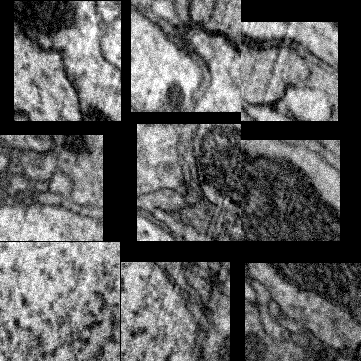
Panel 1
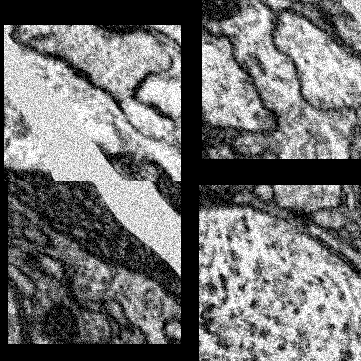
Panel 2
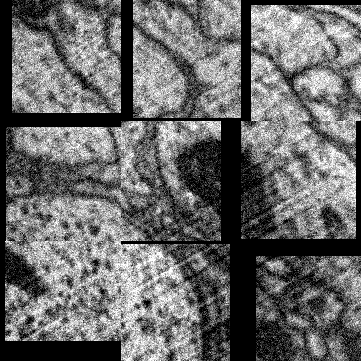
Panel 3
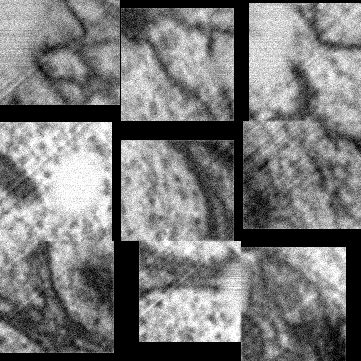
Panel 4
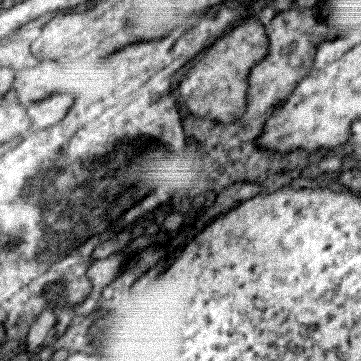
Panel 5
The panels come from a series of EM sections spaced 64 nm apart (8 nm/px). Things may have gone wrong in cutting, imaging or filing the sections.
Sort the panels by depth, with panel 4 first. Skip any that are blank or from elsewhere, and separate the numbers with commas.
4, 3, 5, 2, 1

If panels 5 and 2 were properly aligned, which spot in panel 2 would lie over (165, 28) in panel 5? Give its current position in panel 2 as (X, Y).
(30, 43)

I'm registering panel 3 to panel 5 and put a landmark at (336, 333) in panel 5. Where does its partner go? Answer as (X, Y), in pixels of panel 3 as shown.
(28, 313)

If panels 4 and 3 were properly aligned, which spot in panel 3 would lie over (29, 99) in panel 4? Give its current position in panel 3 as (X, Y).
(281, 119)

